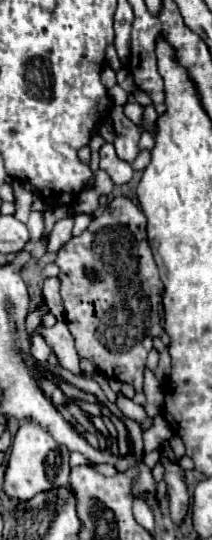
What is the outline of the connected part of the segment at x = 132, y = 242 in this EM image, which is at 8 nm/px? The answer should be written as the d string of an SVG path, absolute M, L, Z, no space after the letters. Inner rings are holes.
M114 198L104 212L92 220L92 224L82 232L82 236L72 238L66 246L60 248L56 264L60 268L58 278L62 280L62 300L64 300L64 320L76 340L76 350L80 358L92 360L92 364L102 370L106 378L116 378L120 382L128 382L138 390L142 390L142 376L146 366L146 356L152 350L152 340L162 334L164 312L162 310L162 282L158 276L158 268L154 258L150 256L150 246L146 240L146 216L130 198ZM88 270L96 272L98 278L90 278Z

